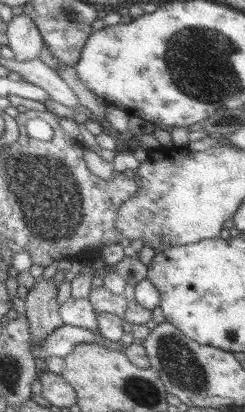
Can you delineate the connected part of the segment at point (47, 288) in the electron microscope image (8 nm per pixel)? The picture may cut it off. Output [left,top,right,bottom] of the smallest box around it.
[24,278,63,343]

